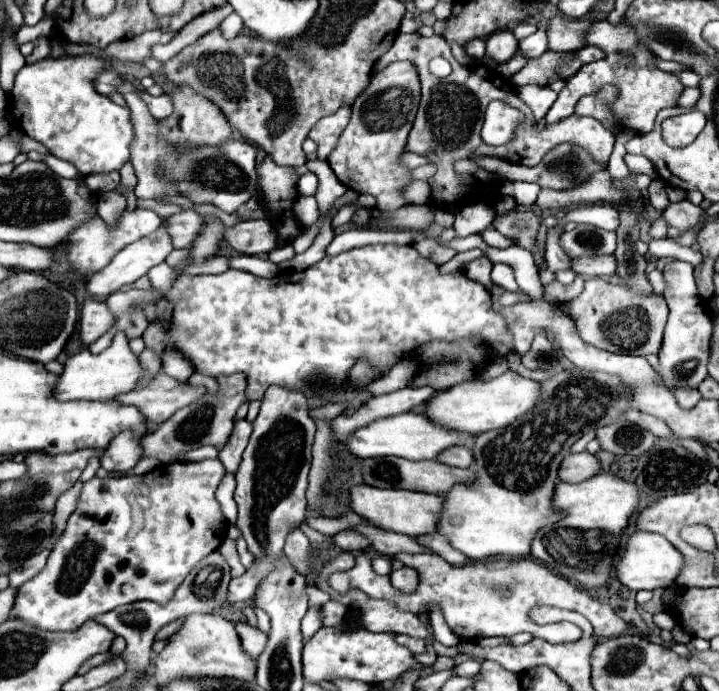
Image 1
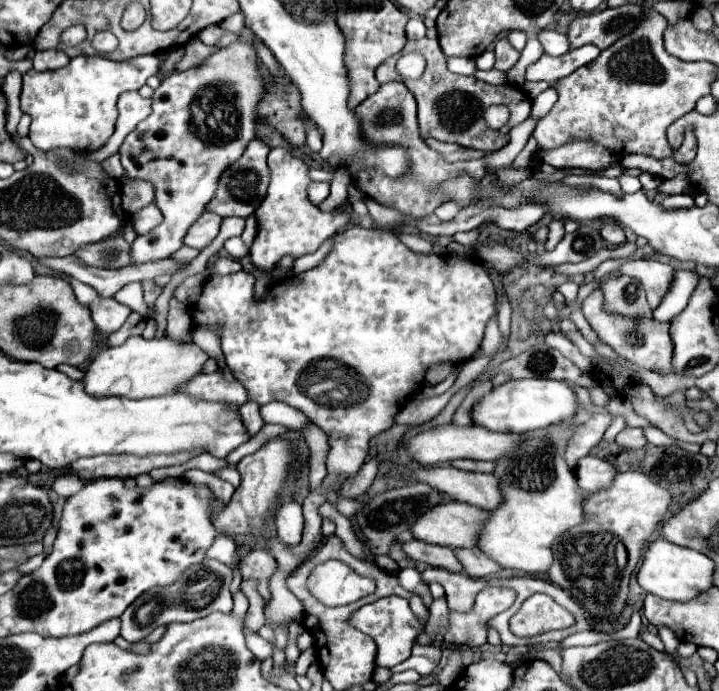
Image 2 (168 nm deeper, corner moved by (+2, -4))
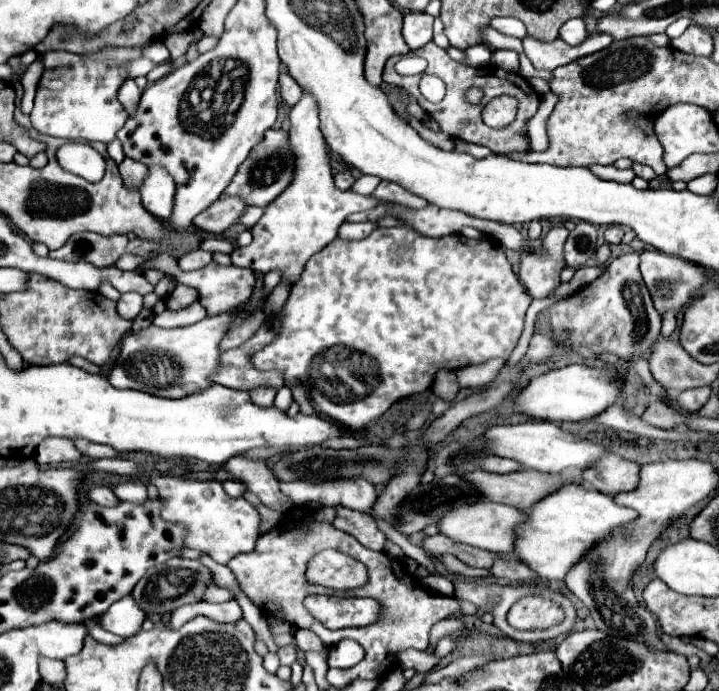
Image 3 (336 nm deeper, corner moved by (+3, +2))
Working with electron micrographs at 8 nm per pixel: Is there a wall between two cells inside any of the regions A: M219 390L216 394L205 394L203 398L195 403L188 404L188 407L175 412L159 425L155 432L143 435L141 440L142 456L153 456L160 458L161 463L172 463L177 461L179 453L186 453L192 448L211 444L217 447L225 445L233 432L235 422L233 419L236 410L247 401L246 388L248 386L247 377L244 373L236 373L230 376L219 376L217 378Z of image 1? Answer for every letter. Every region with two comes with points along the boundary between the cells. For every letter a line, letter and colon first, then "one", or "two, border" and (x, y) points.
A: one

